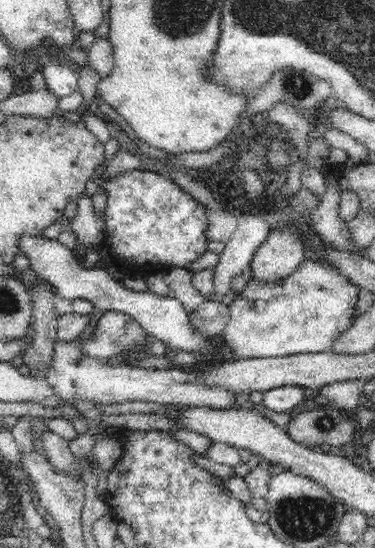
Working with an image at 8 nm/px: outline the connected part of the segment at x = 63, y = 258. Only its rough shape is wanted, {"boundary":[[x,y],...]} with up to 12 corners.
{"boundary":[[19,234],[19,255],[65,300],[122,312],[163,345],[201,356],[215,346],[176,298],[125,290],[81,268],[59,239]]}

